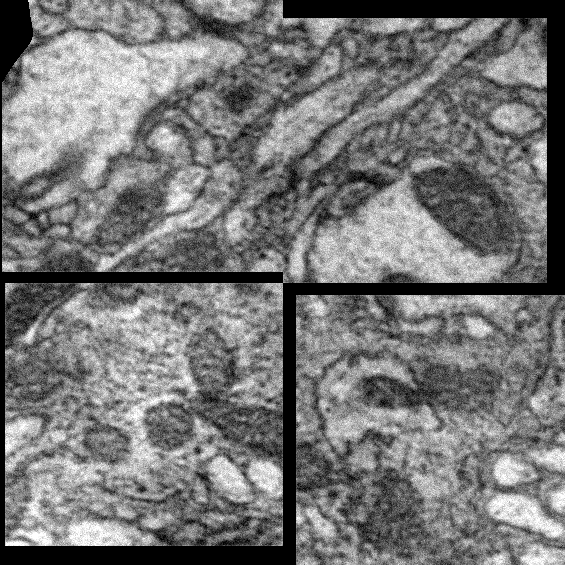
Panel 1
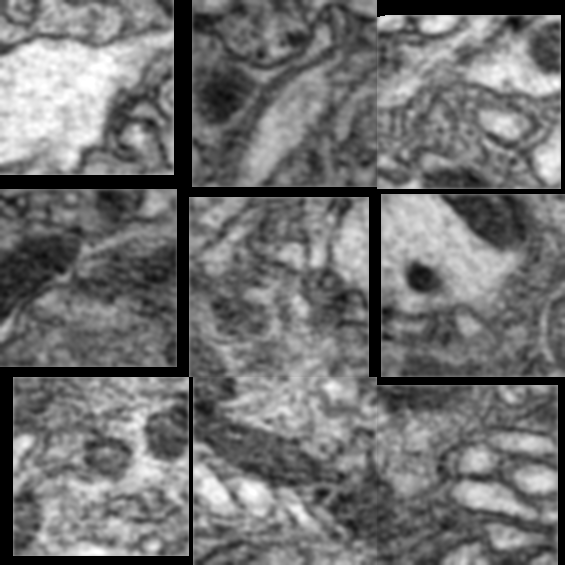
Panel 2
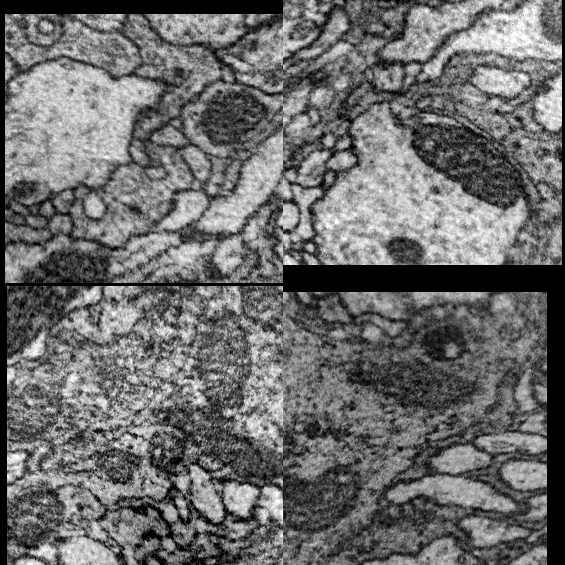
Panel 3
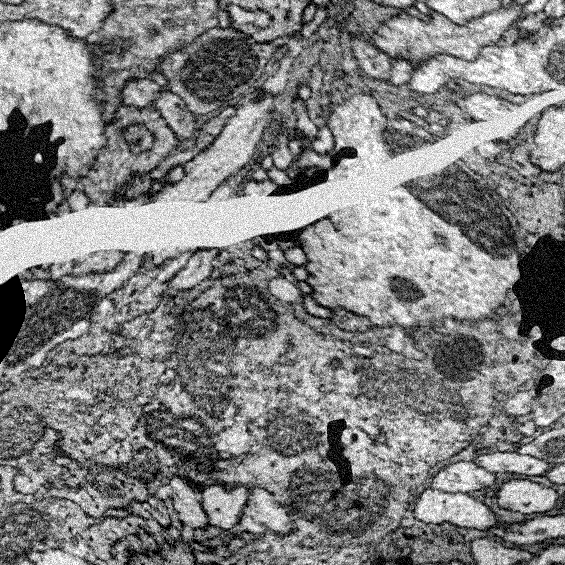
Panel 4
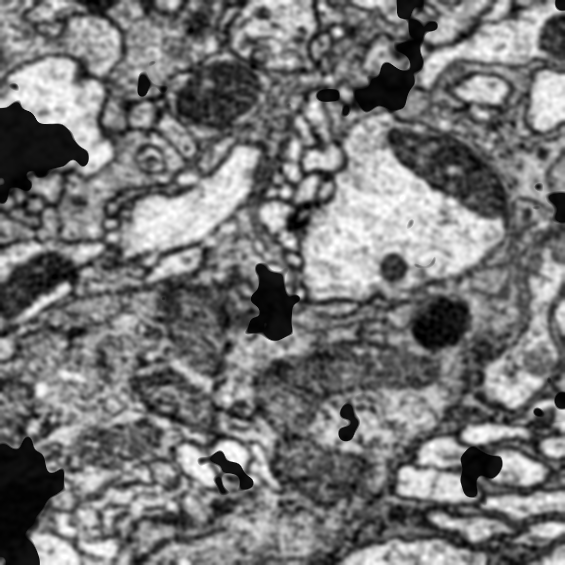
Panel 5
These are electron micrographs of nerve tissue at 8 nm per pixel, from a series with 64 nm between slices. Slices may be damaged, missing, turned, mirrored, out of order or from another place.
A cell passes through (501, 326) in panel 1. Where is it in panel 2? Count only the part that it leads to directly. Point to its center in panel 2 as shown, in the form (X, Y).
(455, 238)

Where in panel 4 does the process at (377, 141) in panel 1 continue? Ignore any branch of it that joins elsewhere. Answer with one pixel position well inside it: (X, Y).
(374, 64)

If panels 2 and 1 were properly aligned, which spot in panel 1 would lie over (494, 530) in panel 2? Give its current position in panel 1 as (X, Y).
(518, 545)

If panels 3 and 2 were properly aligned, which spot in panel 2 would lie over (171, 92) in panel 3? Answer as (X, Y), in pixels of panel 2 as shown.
(147, 55)

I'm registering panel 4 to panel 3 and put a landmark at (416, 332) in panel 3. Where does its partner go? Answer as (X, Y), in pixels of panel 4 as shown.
(437, 351)

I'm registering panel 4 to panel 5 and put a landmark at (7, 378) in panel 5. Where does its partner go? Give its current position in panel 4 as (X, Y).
(14, 407)

